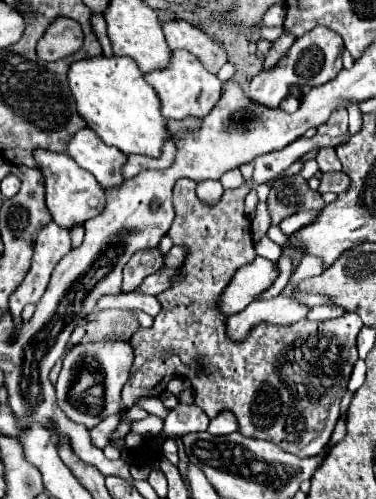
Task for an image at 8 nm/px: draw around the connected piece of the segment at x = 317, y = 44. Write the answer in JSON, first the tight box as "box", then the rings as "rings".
{"box":[247,27,345,109],"rings":[[[315,27],[293,43],[289,53],[279,61],[279,65],[275,69],[261,71],[257,77],[251,79],[251,83],[247,87],[247,97],[257,105],[277,109],[279,103],[285,99],[287,87],[291,83],[317,87],[317,85],[327,83],[329,79],[335,79],[335,75],[343,69],[343,61],[341,61],[343,49],[345,49],[343,39],[335,31],[331,31],[329,27]]]}

